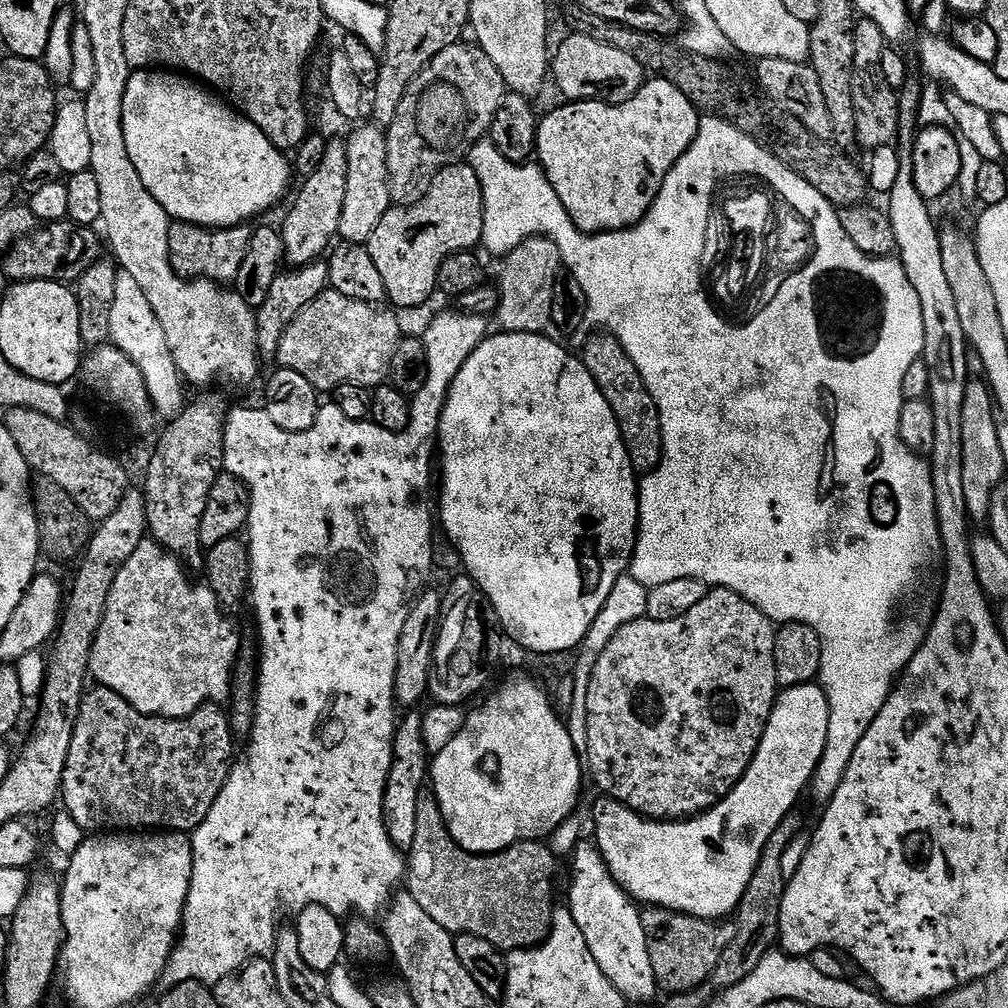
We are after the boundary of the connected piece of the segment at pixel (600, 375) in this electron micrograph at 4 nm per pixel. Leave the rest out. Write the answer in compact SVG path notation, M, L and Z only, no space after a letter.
M611 334L596 335L600 336L590 337L582 351L586 370L590 370L590 378L598 382L602 398L610 402L610 410L614 410L614 418L633 468L640 474L653 472L662 458L662 426L658 406L654 398L650 398L650 390L646 390L646 382L642 382L642 374L638 374L638 366L630 362L630 354L626 354L622 342Z

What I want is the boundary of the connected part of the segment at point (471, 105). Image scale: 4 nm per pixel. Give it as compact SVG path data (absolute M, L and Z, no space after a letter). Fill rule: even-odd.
M452 44L446 50L442 50L438 58L428 63L416 75L414 82L410 82L406 94L402 94L398 114L394 114L394 122L387 125L386 170L393 205L407 206L418 203L423 198L428 181L432 177L446 166L461 163L472 151L472 147L491 133L494 114L498 114L498 106L506 95L504 79L498 66L494 66L494 62L486 58L484 51L469 44Z

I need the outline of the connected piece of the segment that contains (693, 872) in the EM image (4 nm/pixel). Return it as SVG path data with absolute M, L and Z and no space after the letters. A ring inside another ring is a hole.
M819 683L799 684L793 688L786 688L777 695L776 704L772 707L772 713L768 719L768 725L762 734L762 742L758 746L758 750L754 754L754 758L750 762L746 774L736 783L734 790L730 790L730 794L725 800L719 800L708 811L701 812L700 815L686 820L665 822L662 820L649 820L643 816L639 816L634 810L630 810L625 804L619 804L616 800L600 798L600 801L595 801L592 810L594 843L599 848L602 858L606 862L606 866L610 870L610 874L618 882L618 886L622 886L625 892L640 906L665 908L671 912L684 912L687 916L702 918L703 920L724 920L725 918L731 917L736 909L740 907L742 894L746 894L746 886L750 886L750 878L758 866L758 858L762 854L762 850L766 846L770 834L774 834L774 830L778 830L778 826L795 809L792 807L799 802L800 795L806 792L806 789L811 785L812 775L816 772L818 762L822 758L822 750L826 746L826 730L829 726L830 714L828 713L828 699Z

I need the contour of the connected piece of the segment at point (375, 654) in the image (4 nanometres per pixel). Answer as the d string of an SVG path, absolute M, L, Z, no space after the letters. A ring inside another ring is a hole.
M455 310L456 312L444 312L441 316L436 316L428 324L428 329L422 332L422 339L426 346L426 358L428 359L428 377L426 378L426 386L422 386L422 390L418 390L418 394L411 397L412 413L410 414L410 426L401 432L391 432L390 430L382 430L378 425L369 422L368 420L351 420L346 418L346 414L342 414L342 410L338 410L335 402L324 402L320 405L320 413L314 422L314 426L310 426L310 430L305 432L287 432L282 430L282 426L277 426L271 420L267 407L259 406L260 408L236 408L227 413L226 423L224 425L224 472L229 476L238 478L248 487L248 527L246 529L246 543L248 546L248 553L250 554L250 562L252 563L252 582L250 585L250 604L252 600L252 608L256 611L256 624L260 627L260 650L262 652L262 666L258 670L258 685L254 690L254 715L252 717L252 730L250 739L252 741L248 744L248 761L245 764L240 762L233 763L232 771L228 773L228 781L222 786L222 790L218 794L218 798L214 802L214 806L210 806L210 814L206 814L206 818L201 824L196 827L196 831L191 833L190 839L192 842L192 877L190 878L190 890L186 898L186 906L184 907L184 922L182 925L182 935L176 941L176 949L172 952L171 958L168 959L168 965L162 977L165 985L171 986L173 984L181 984L182 982L190 982L196 980L199 984L207 984L215 986L222 978L226 978L230 974L239 972L249 960L258 960L261 958L271 957L274 946L276 945L276 934L278 931L278 923L276 919L280 916L280 907L293 908L299 910L310 906L326 906L326 910L330 910L338 917L348 918L355 914L360 918L374 918L379 917L381 913L387 909L392 902L394 893L401 887L402 881L406 876L406 856L401 849L396 847L396 844L390 842L390 838L386 834L386 826L384 825L384 795L386 794L386 778L390 778L390 762L392 761L392 743L394 742L394 734L396 733L396 725L398 723L398 705L396 702L396 691L394 690L394 678L396 677L396 663L398 662L398 638L402 638L402 626L406 626L406 618L410 614L412 605L416 603L416 597L421 592L425 591L428 580L428 571L432 568L432 524L434 528L434 508L428 505L428 487L433 487L434 484L434 457L438 452L438 441L440 439L440 419L442 418L442 410L448 401L448 391L454 382L454 378L458 378L458 370L462 370L462 366L466 366L466 358L470 358L470 354L474 354L474 350L482 343L485 336L489 335L490 328L488 328L489 321L483 316L470 316L463 310Z

